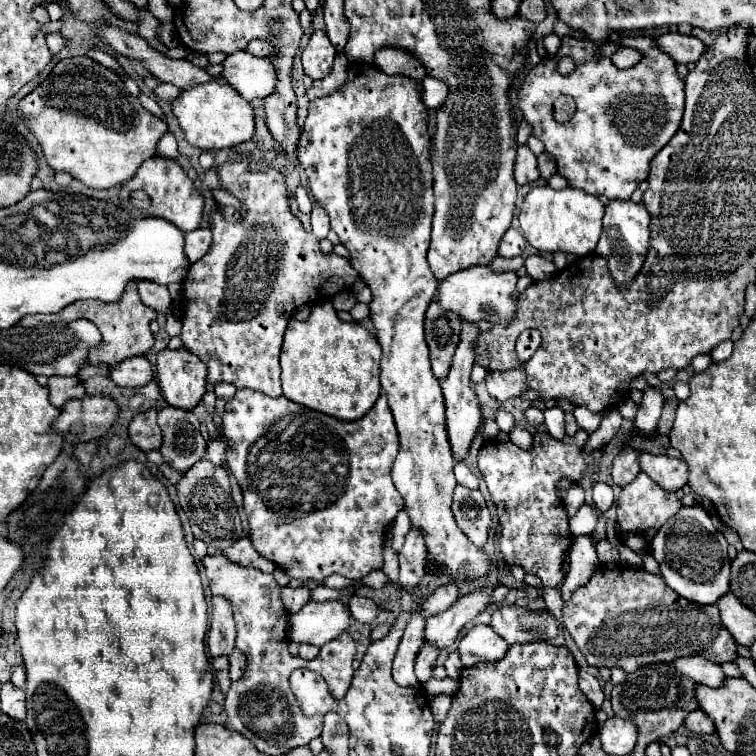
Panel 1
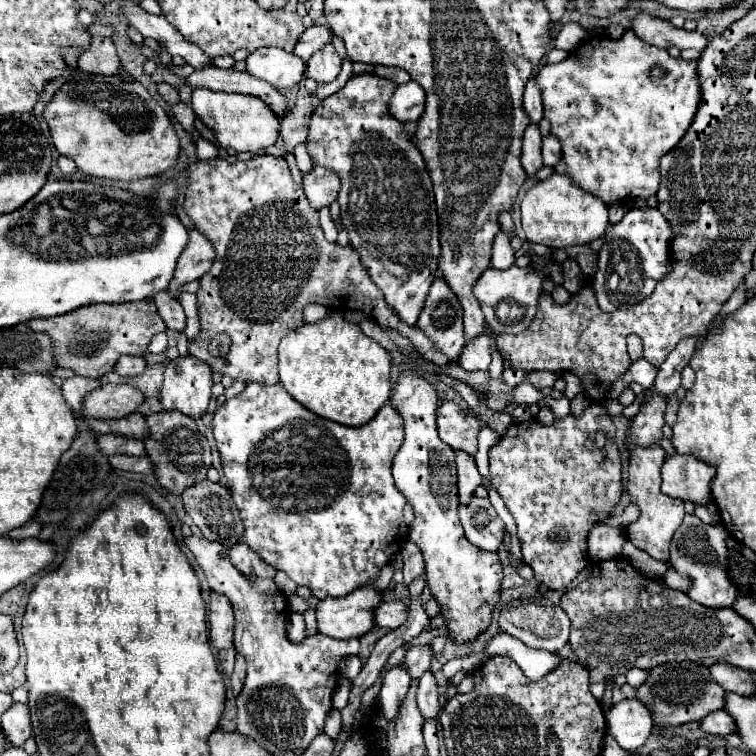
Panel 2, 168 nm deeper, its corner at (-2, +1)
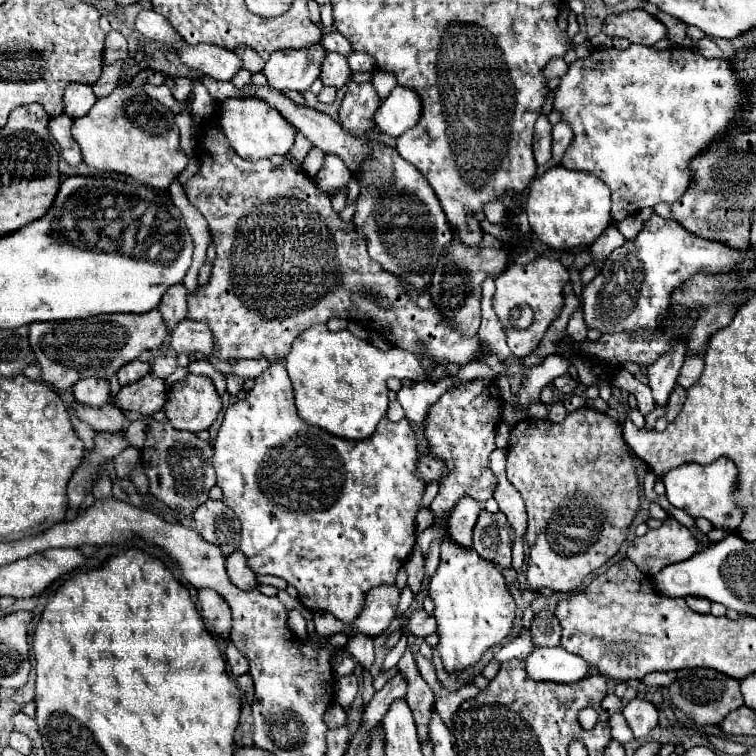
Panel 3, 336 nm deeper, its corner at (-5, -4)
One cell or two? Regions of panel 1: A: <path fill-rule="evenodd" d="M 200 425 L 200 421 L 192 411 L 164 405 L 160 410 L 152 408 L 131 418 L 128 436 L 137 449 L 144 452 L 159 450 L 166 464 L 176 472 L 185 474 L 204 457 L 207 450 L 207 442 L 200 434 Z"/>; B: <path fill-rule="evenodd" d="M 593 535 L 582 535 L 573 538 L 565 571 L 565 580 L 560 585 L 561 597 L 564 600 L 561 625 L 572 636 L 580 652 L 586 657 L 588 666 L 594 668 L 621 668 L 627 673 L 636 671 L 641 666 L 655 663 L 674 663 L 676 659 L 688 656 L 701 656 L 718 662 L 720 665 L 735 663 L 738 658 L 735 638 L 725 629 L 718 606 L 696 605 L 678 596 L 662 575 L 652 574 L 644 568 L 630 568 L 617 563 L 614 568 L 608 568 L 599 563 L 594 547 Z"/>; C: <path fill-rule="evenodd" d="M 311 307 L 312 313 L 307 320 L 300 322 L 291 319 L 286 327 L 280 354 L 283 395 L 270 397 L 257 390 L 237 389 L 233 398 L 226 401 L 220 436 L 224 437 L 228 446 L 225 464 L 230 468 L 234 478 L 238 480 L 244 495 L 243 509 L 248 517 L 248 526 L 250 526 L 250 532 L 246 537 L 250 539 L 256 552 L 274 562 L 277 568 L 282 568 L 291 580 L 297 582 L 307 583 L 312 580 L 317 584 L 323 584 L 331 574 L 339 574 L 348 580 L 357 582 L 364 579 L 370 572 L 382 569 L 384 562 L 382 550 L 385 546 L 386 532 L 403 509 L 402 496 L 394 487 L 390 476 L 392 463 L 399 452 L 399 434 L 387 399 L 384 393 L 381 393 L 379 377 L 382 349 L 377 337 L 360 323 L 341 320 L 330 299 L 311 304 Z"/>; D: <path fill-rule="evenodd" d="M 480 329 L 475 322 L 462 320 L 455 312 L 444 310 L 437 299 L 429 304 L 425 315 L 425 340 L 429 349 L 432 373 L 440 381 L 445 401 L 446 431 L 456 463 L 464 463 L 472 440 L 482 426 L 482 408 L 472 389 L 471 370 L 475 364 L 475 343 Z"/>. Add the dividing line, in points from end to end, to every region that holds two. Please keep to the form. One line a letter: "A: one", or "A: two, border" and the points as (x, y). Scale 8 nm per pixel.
A: two, border (158, 410), (156, 412), (156, 421), (161, 433), (159, 449)
B: two, border (600, 564), (589, 579), (564, 601)
C: two, border (381, 393), (371, 408), (354, 421), (338, 419), (332, 415), (312, 410), (282, 395)
D: two, border (462, 320), (459, 339), (450, 367), (441, 381)

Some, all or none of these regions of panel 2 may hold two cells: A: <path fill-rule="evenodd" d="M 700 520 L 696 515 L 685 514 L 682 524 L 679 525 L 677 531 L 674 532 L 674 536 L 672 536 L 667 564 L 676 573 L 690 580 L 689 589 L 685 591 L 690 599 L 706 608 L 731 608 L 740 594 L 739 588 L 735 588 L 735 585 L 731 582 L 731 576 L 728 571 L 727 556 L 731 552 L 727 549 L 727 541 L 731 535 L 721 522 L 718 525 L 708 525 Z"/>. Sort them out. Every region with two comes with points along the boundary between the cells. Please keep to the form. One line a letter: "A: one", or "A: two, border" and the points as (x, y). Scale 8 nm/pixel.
A: one

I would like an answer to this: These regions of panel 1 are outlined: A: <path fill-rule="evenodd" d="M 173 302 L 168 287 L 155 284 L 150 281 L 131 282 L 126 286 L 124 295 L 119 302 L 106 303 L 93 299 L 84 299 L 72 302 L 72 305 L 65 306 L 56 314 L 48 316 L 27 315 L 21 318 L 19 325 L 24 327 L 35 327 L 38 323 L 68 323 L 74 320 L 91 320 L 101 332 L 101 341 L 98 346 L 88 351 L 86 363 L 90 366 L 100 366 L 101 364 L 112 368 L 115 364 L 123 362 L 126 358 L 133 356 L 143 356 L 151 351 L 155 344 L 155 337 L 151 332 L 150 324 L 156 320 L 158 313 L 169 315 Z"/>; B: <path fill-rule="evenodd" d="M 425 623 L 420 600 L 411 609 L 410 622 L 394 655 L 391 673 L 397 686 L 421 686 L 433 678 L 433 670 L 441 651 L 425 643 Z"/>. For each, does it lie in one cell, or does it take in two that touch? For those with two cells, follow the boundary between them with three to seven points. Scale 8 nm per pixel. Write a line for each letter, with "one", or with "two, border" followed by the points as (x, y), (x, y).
A: two, border (137, 283), (136, 288), (139, 298), (157, 313)
B: two, border (425, 643), (419, 650), (414, 662), (414, 675), (418, 684)

